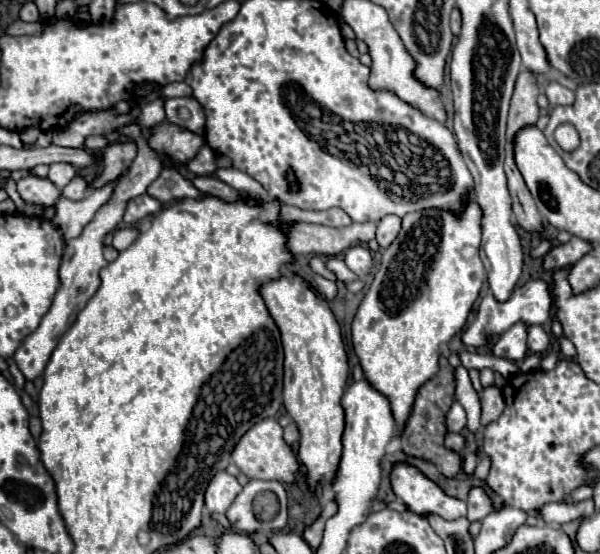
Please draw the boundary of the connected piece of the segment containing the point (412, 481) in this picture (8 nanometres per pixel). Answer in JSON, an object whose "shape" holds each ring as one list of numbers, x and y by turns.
{"shape":[[395,464,391,484,397,498,401,498,413,514,439,514,447,520,467,514,467,504,463,500,449,498,435,482,407,464]]}

